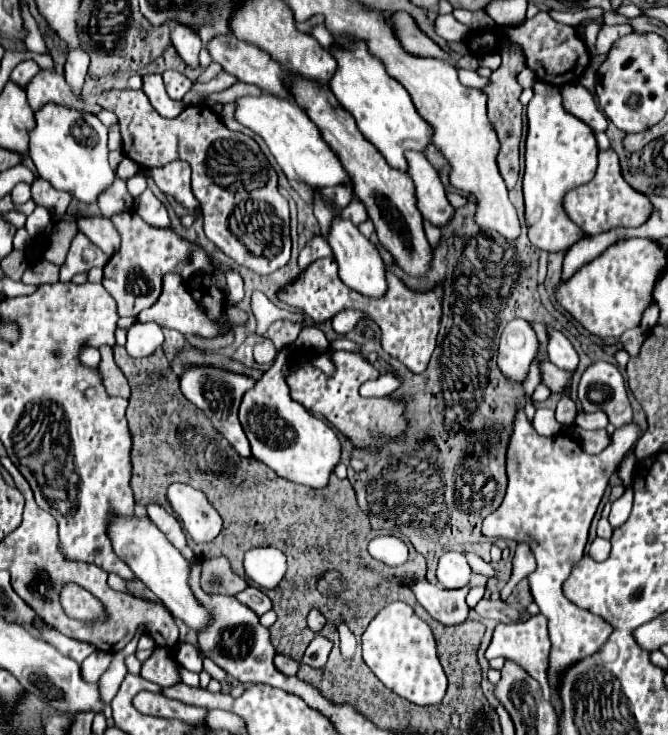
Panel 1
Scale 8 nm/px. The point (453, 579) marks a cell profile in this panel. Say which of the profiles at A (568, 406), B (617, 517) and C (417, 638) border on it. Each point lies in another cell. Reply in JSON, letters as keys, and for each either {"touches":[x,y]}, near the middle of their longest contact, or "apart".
{"A":"apart","B":"apart","C":"apart"}

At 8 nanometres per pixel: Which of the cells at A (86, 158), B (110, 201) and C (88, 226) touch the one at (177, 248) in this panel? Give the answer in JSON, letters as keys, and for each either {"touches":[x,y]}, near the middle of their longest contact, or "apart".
{"A":"apart","B":{"touches":[119,211]},"C":{"touches":[119,236]}}

